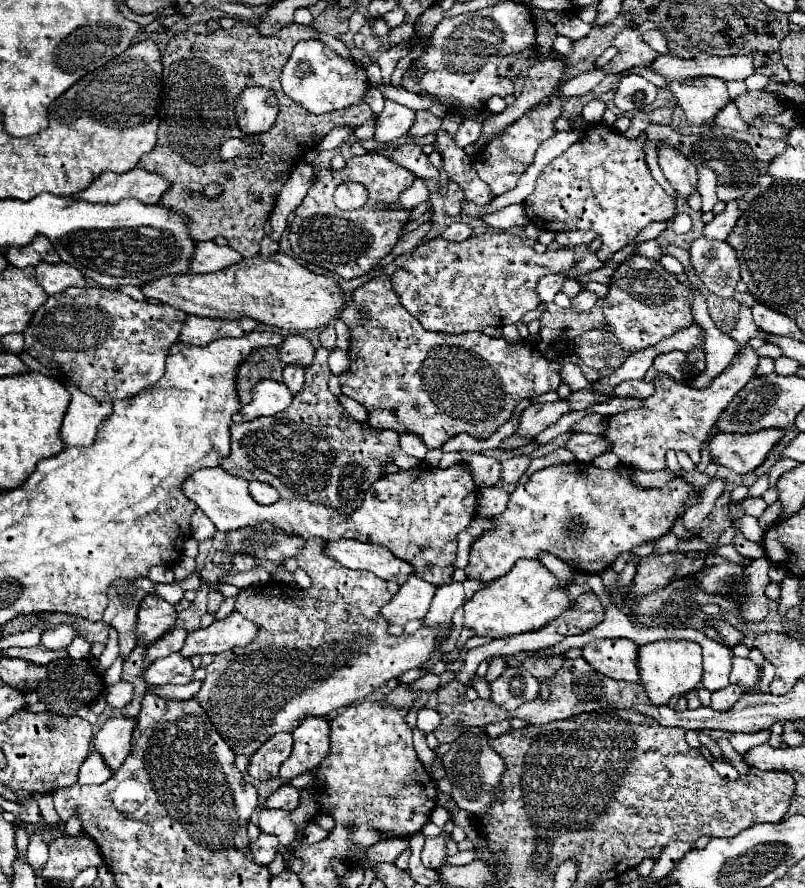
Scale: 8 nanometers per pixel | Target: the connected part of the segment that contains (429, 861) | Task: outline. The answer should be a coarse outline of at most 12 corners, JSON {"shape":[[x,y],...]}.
{"shape":[[451,835],[427,837],[421,853],[425,867],[439,867],[447,857]]}

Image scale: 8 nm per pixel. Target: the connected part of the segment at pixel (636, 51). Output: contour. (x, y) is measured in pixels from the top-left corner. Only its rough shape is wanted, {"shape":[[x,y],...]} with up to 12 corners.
{"shape":[[623,29],[613,39],[619,55],[603,67],[619,73],[649,65],[657,57],[637,29]]}

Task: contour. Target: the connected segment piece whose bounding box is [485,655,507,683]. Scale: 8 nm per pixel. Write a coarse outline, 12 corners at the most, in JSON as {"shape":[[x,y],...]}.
{"shape":[[503,657],[489,659],[487,683],[493,681],[505,671]]}

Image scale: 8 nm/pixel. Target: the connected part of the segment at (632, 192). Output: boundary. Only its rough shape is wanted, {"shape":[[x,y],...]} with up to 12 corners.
{"shape":[[589,125],[523,203],[543,231],[595,231],[609,261],[673,219],[647,133]]}

